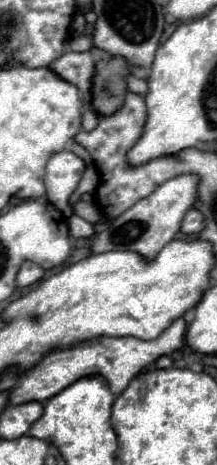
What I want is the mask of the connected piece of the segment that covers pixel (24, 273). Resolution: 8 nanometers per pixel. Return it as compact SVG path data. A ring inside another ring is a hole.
M33 261L23 263L17 273L17 287L29 287L29 285L37 283L43 277L43 273L45 271L37 263L33 263Z

